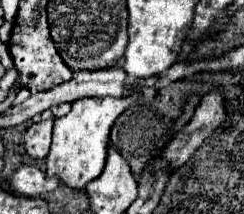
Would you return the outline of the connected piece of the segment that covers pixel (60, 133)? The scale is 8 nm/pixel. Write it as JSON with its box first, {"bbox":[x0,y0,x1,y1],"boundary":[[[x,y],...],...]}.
{"bbox":[46,94,140,188],"boundary":[[[132,94],[126,98],[112,98],[112,96],[104,96],[104,98],[82,98],[72,102],[72,110],[62,116],[56,118],[54,122],[54,136],[52,136],[52,148],[50,154],[46,156],[46,174],[50,176],[60,176],[62,184],[70,186],[70,188],[84,188],[90,180],[98,178],[104,162],[106,162],[106,154],[108,154],[108,142],[110,142],[110,128],[116,122],[116,118],[130,108],[134,102],[138,102],[140,94]]]}

